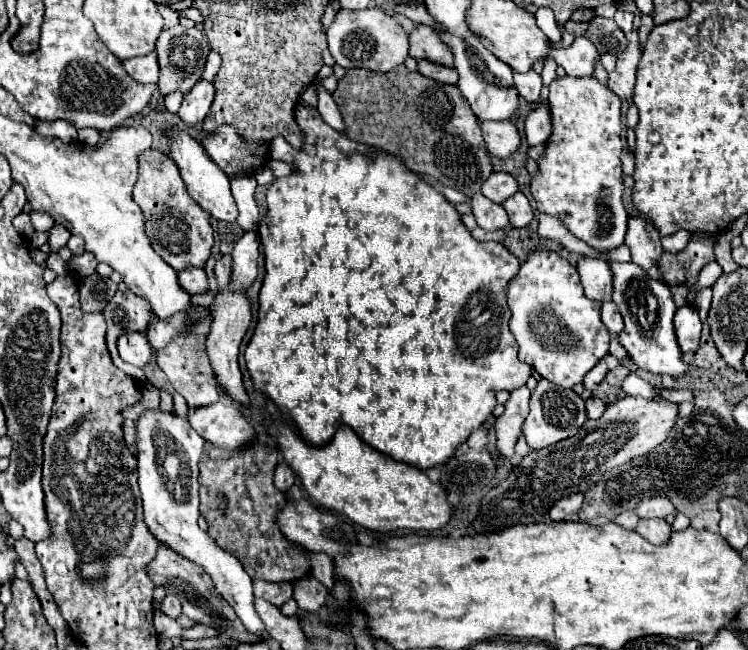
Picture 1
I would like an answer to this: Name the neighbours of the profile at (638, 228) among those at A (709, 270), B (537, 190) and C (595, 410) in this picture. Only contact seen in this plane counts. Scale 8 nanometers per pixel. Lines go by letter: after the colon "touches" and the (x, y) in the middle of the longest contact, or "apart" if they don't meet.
A: apart
B: touches (626, 229)
C: apart

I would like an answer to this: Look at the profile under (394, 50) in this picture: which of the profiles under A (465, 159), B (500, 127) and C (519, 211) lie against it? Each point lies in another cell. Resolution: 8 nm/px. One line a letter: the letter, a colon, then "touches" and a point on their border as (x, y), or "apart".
A: touches (374, 71)
B: apart
C: apart

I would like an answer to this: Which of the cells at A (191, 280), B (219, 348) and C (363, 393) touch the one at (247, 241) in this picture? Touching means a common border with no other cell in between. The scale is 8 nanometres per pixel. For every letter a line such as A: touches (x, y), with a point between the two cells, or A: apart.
A: apart
B: touches (230, 276)
C: touches (259, 238)

